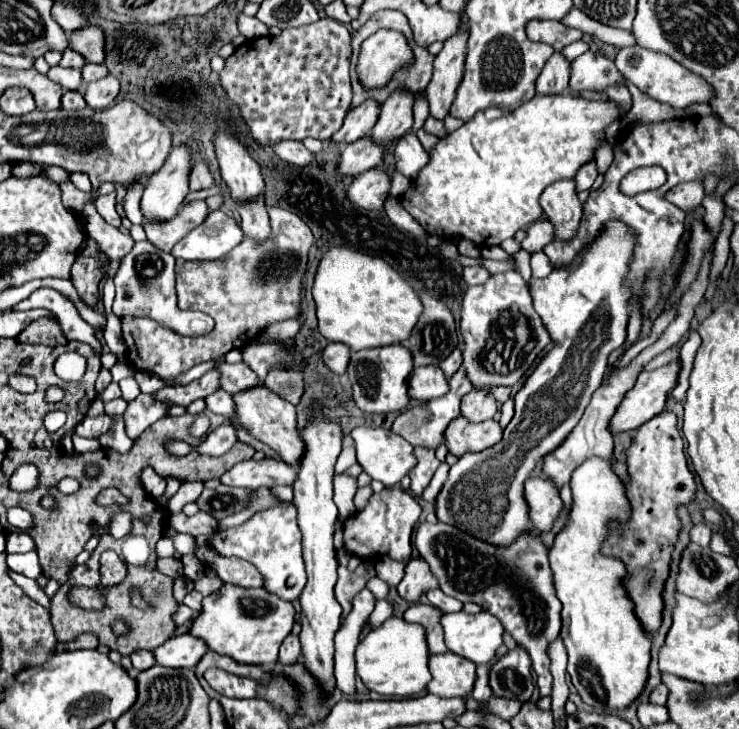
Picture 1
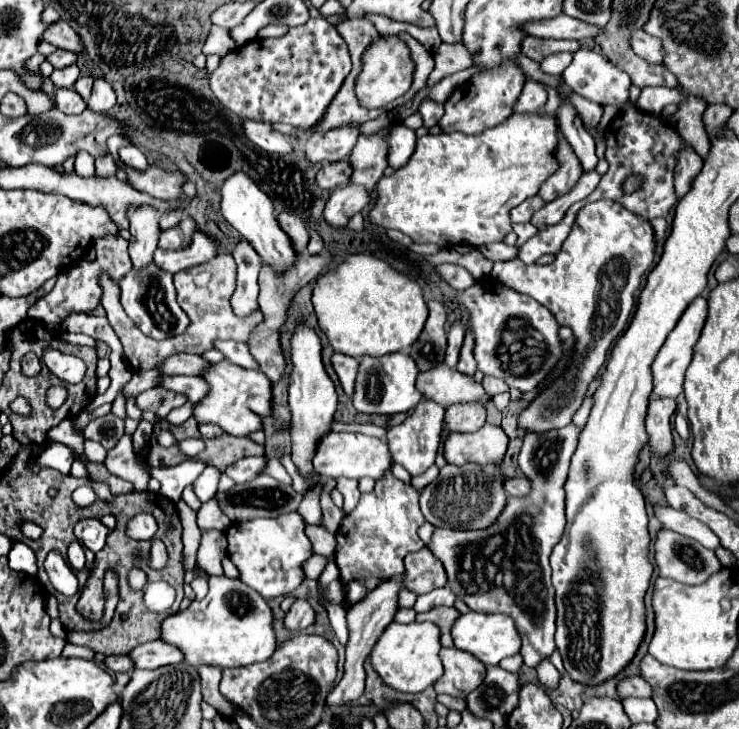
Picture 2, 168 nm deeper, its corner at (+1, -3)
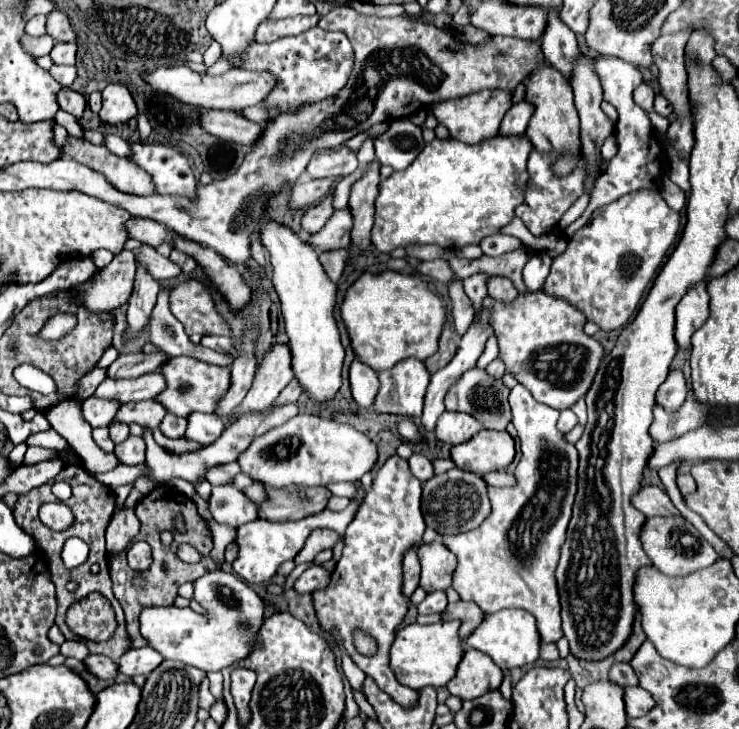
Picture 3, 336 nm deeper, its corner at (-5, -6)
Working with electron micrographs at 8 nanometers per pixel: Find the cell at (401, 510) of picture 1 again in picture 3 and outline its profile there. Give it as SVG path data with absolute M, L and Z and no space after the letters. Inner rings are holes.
M397 454L389 456L387 462L377 470L371 490L367 492L359 512L345 530L345 548L341 560L331 572L331 582L323 590L315 590L313 608L319 626L333 636L333 630L341 636L341 646L347 650L351 660L373 680L381 690L391 694L395 702L409 708L417 702L417 692L399 684L393 670L389 668L389 648L395 640L395 630L403 622L411 600L403 594L403 570L401 560L407 548L421 542L425 520L421 514L421 482L409 472L407 460ZM355 628L371 634L379 650L375 656L361 656L351 640Z

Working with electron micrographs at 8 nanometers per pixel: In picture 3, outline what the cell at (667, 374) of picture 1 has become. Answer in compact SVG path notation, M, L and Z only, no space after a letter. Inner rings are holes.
M703 280L693 284L675 308L675 340L679 348L691 346L691 334L709 318L709 294L705 284Z

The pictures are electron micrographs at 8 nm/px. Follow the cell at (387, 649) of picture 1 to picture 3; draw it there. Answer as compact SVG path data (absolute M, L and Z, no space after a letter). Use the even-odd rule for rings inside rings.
M445 620L437 624L409 624L397 632L391 646L391 668L397 672L401 684L419 690L425 686L445 686L463 658L463 640L459 638L459 620Z

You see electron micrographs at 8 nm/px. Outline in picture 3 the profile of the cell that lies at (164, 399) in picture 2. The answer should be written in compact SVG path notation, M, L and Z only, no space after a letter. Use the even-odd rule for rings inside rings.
M145 400L145 402L129 402L129 404L121 404L113 422L125 422L125 424L141 424L141 426L149 426L149 428L157 428L159 422L163 420L165 410L161 404L153 402L153 400Z

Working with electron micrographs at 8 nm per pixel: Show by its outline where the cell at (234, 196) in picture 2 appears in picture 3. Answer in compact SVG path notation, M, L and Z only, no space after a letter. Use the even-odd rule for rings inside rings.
M267 222L261 228L261 242L269 252L273 286L283 308L295 378L303 384L303 388L315 402L331 400L341 386L341 366L345 358L337 320L333 314L337 302L337 284L331 282L325 274L323 266L317 260L317 252L313 252L313 248L305 244L291 228Z

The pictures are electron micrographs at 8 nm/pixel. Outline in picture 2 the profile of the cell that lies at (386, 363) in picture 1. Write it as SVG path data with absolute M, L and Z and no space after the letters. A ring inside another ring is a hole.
M389 353L383 357L361 357L359 373L355 381L355 393L353 393L353 405L359 413L367 415L395 415L395 413L407 413L415 409L415 405L423 399L423 395L415 389L415 377L419 375L419 369L415 361L405 353Z

